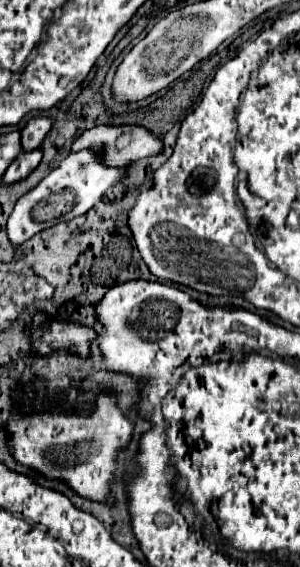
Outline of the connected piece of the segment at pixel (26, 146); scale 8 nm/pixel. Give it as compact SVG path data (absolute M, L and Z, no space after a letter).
M35 117L27 123L27 127L21 131L21 147L23 151L33 151L41 145L45 135L51 129L51 119L49 117Z

